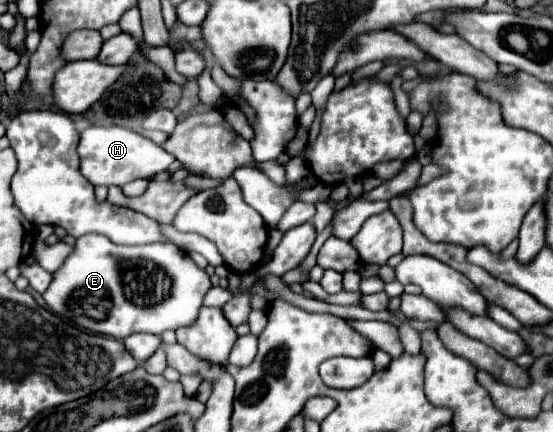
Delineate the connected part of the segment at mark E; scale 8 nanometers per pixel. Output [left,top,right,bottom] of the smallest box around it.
[42,234,210,340]

